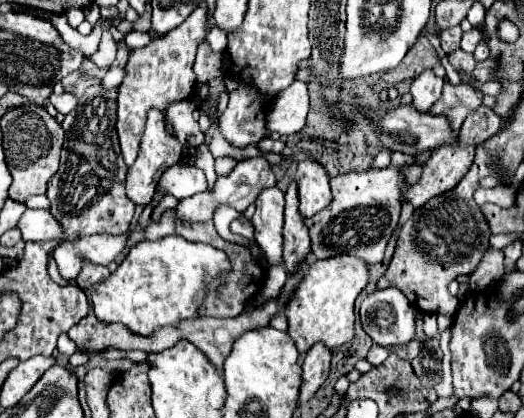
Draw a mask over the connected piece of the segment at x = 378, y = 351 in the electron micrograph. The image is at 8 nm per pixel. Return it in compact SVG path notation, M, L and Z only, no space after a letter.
M373 345L371 349L369 349L369 353L367 353L367 361L371 363L371 365L381 365L385 359L389 357L389 351L387 349L381 349L381 345Z

